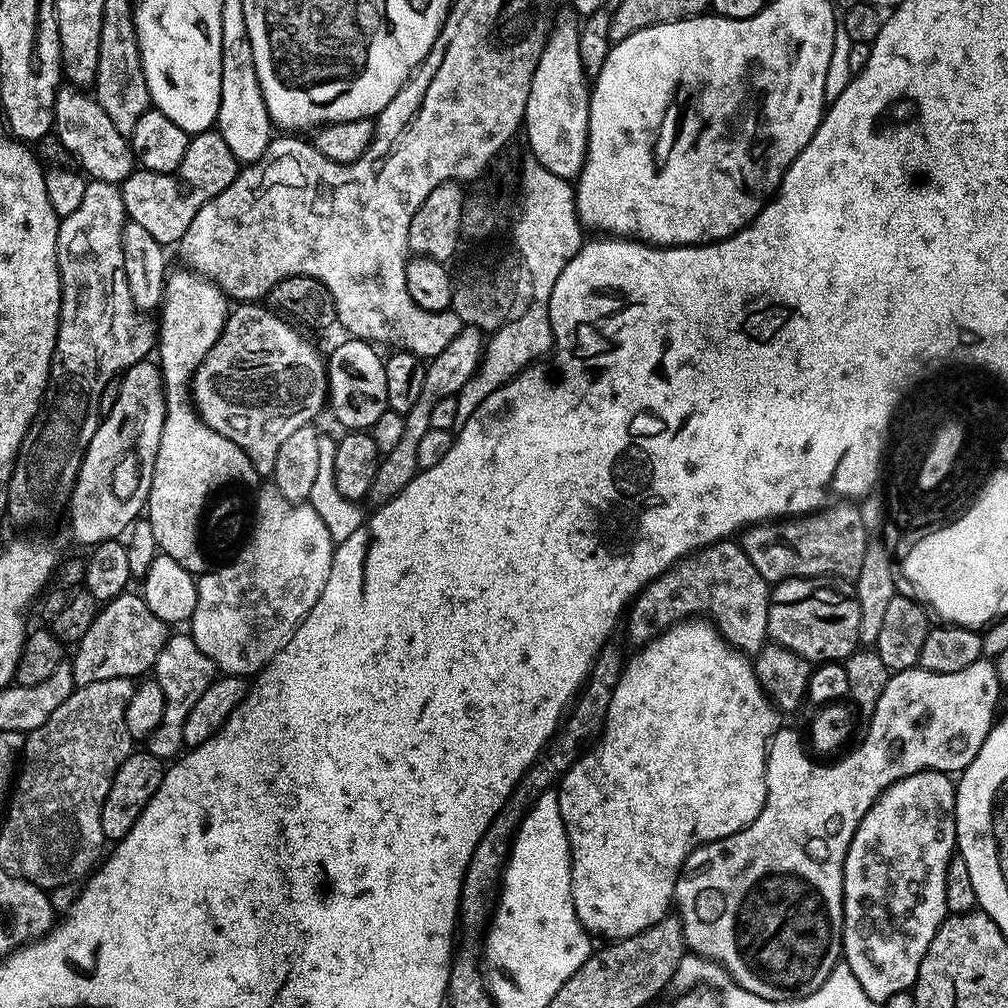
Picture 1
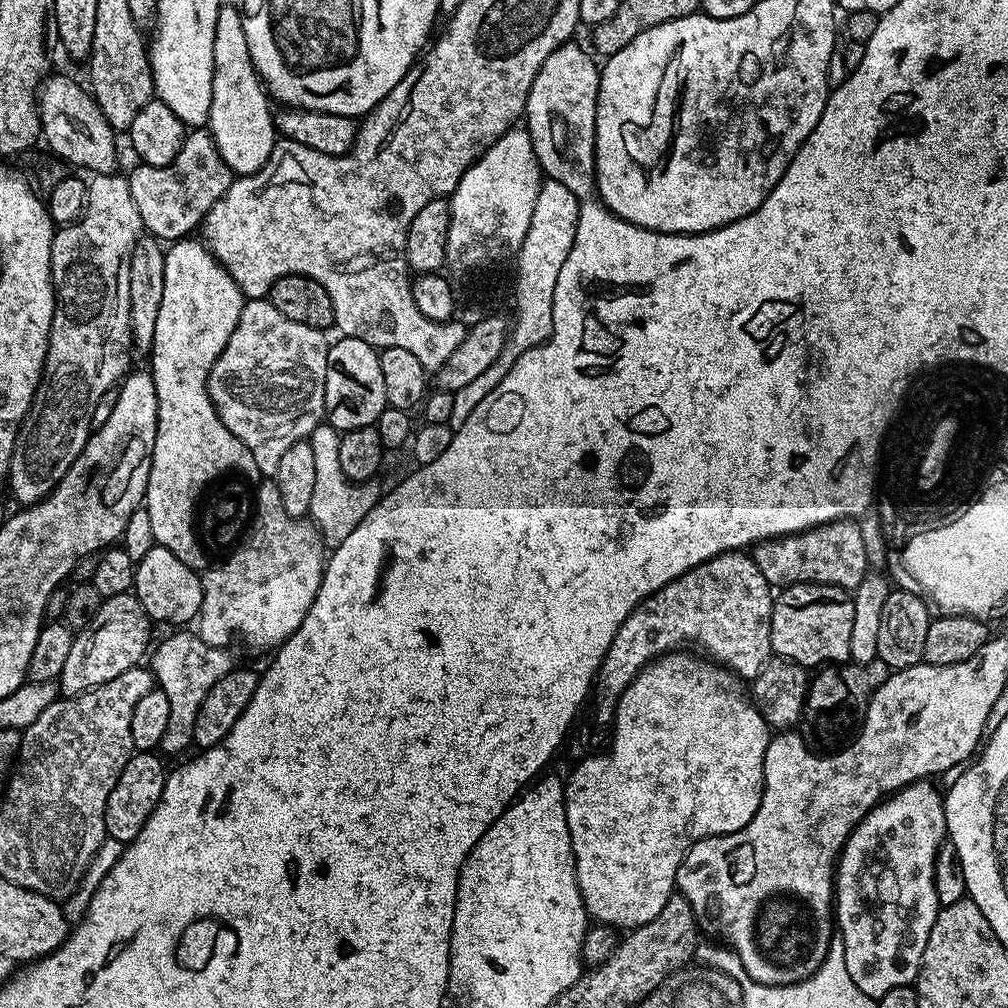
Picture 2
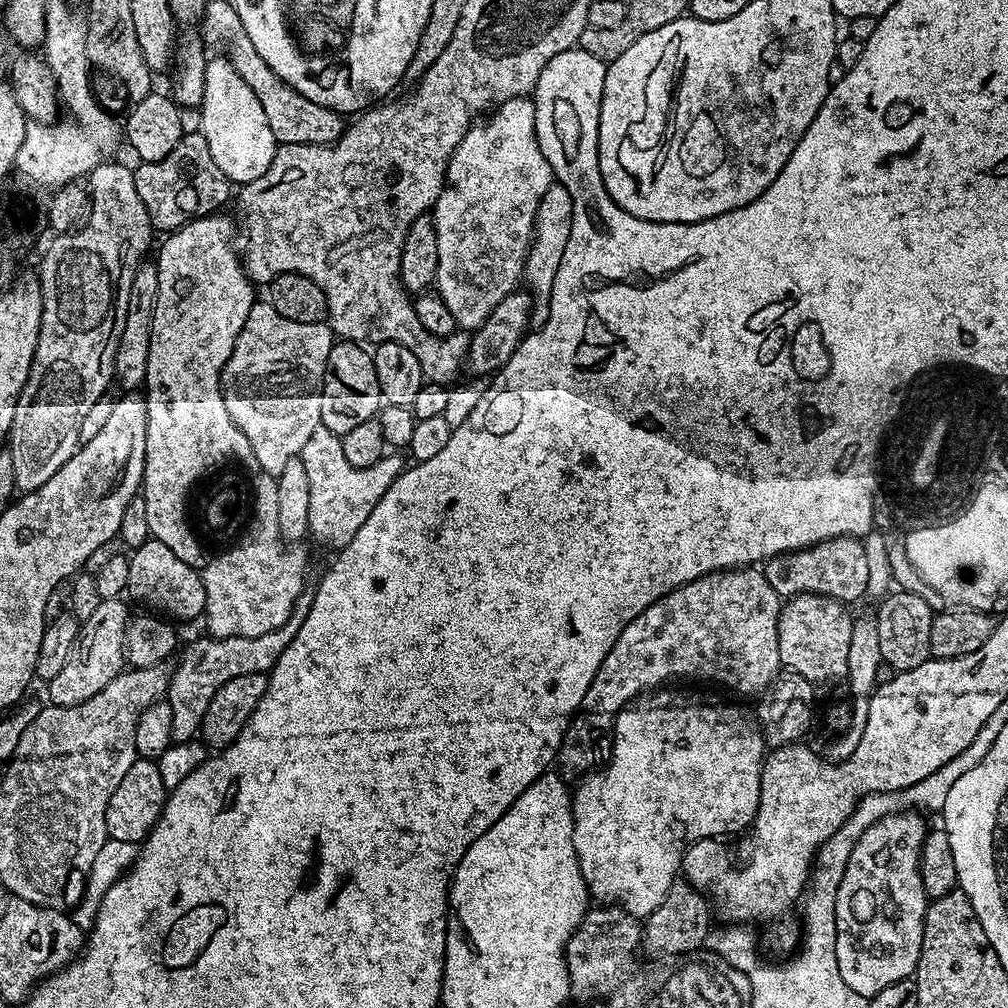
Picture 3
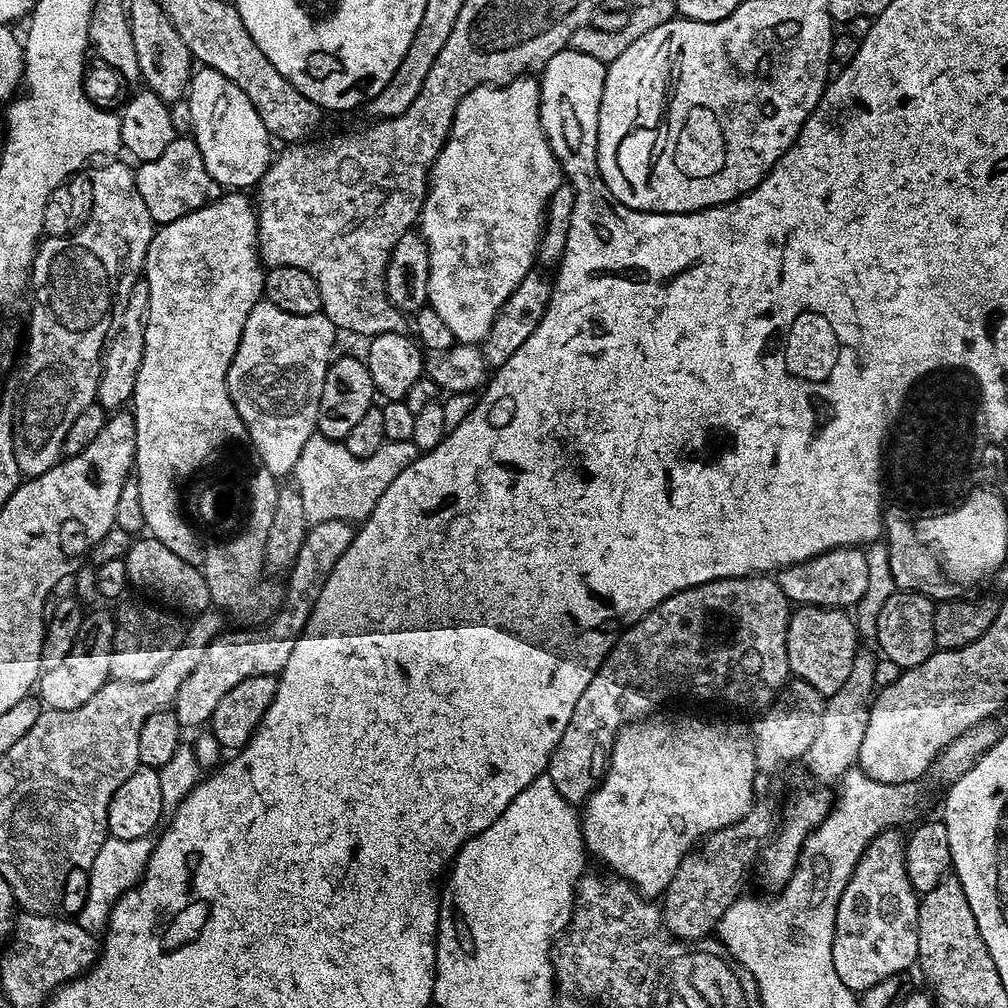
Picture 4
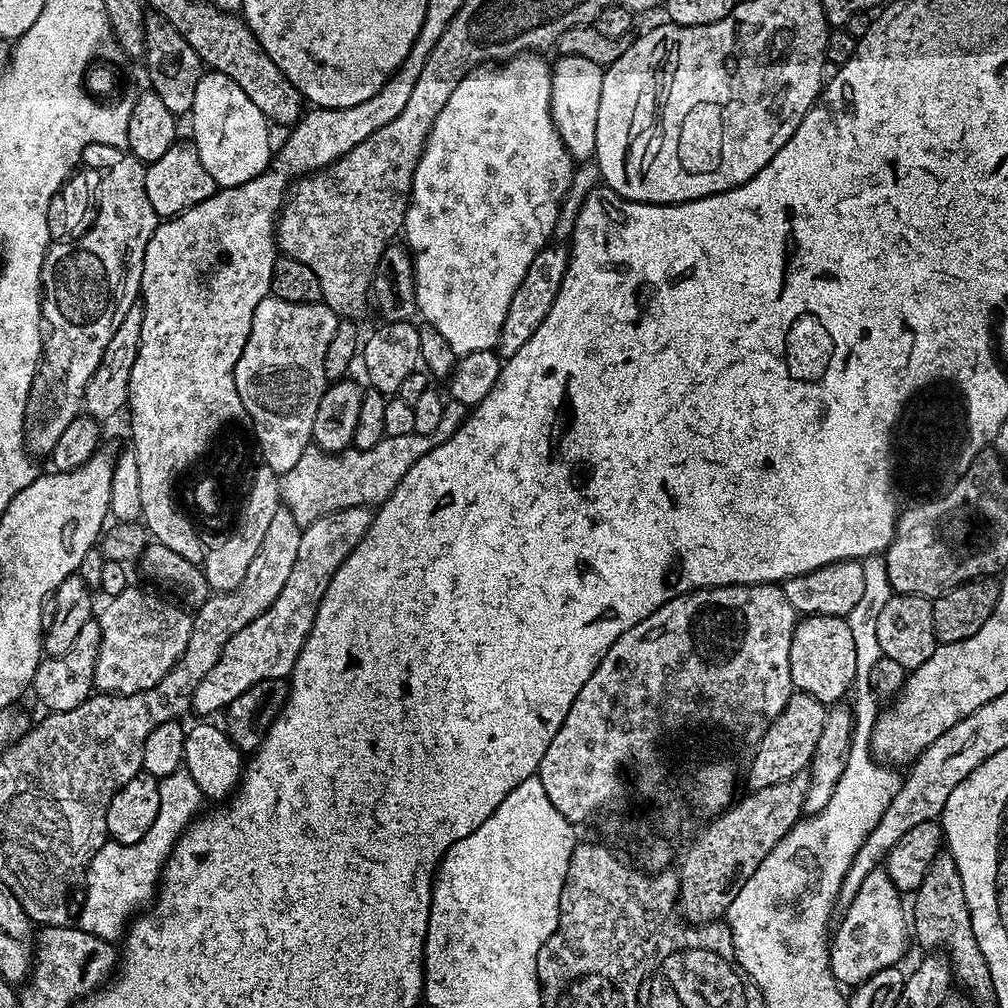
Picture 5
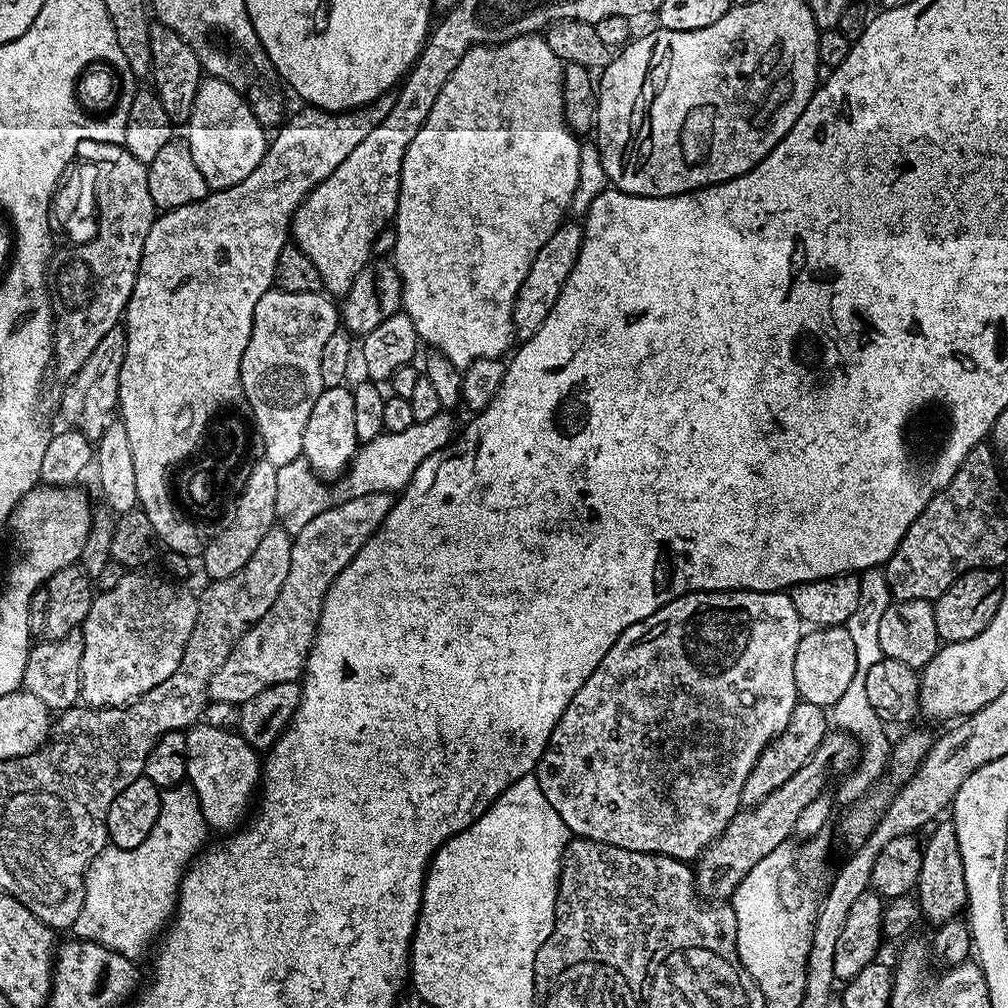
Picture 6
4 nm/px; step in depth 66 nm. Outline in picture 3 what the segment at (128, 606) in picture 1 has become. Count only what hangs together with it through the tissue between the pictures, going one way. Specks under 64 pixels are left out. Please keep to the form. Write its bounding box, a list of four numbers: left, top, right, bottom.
[47,599,130,708]

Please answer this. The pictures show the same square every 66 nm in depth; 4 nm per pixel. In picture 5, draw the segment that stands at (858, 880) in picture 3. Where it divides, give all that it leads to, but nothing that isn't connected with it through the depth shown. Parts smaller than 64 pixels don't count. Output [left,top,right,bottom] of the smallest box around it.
[830,867,910,986]

